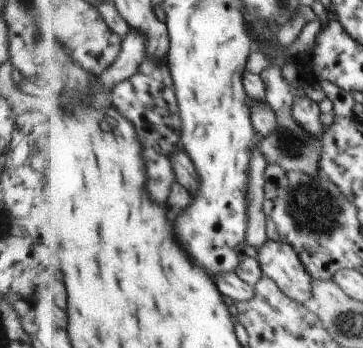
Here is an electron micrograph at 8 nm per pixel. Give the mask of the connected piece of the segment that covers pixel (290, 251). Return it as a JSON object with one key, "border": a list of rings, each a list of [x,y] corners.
{"border":[[[266,240],[257,250],[257,259],[261,263],[261,268],[266,276],[272,278],[277,284],[296,301],[308,303],[313,297],[313,277],[306,271],[299,253],[293,245],[286,242]]]}

